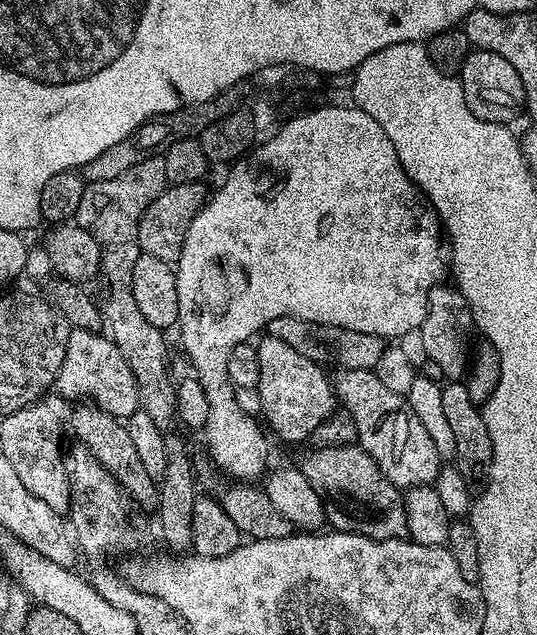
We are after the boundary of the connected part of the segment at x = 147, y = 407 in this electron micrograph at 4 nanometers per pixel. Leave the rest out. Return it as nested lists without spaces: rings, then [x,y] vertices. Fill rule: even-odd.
[[[164,158],[143,159],[138,165],[126,169],[122,177],[113,177],[111,181],[88,183],[82,193],[82,205],[78,205],[78,213],[75,217],[75,222],[91,233],[100,246],[99,278],[104,279],[105,291],[104,303],[102,299],[102,319],[106,324],[107,334],[114,341],[114,345],[118,345],[122,357],[126,357],[126,365],[130,365],[130,373],[134,373],[141,408],[146,413],[150,413],[154,425],[158,425],[158,429],[165,433],[171,432],[172,423],[177,422],[176,383],[168,376],[168,343],[164,340],[165,332],[159,327],[150,325],[150,321],[146,321],[145,315],[138,310],[138,304],[134,301],[132,278],[134,261],[138,261],[138,257],[142,254],[138,245],[138,221],[142,221],[142,213],[146,213],[150,204],[169,186]]]

